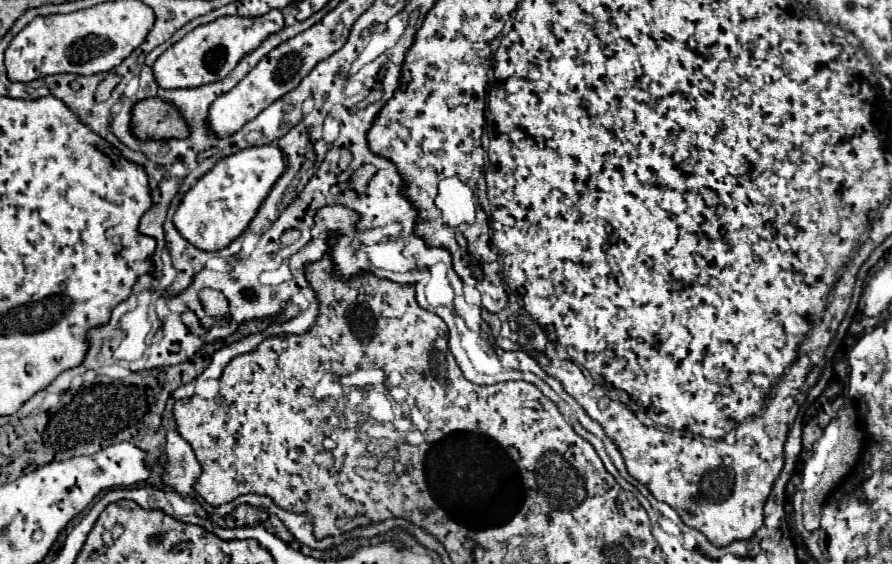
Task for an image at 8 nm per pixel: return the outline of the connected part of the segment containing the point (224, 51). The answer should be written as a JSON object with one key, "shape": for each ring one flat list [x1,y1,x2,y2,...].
{"shape":[[273,9,261,17,221,17,207,25,199,25,187,33,179,43,171,45,153,65,153,77,163,89,187,89,207,83,221,81,227,77,237,63,255,51,271,33,277,33,285,27,285,17,281,9]]}

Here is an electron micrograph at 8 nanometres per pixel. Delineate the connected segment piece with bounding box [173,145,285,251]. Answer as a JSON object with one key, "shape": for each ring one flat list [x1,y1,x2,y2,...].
{"shape":[[277,145,247,147,239,153,227,155,215,163,181,199,173,225,191,245,203,251,225,249,233,239,237,239,255,217,263,199,271,191,273,183,285,171,285,157]]}

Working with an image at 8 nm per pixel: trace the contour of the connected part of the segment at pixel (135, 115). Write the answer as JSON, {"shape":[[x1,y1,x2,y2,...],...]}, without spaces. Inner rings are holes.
{"shape":[[143,99,133,105,131,133,139,141,147,139,185,139,187,123,179,119,179,113,161,99]]}

